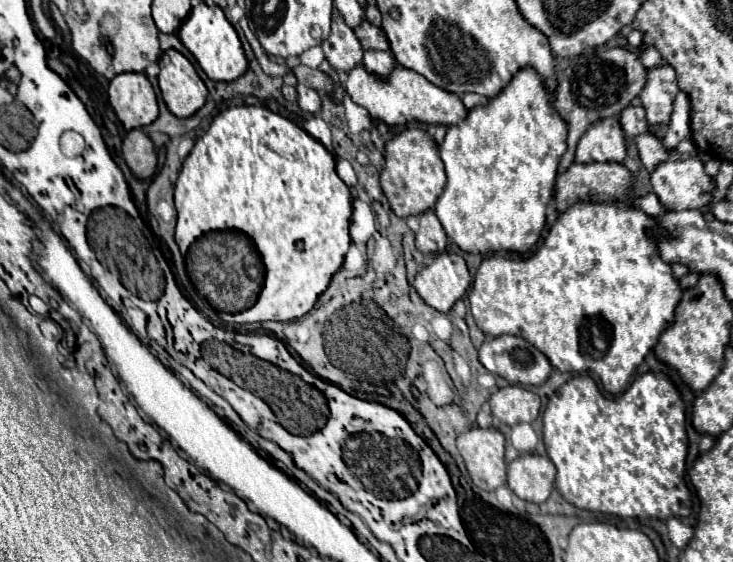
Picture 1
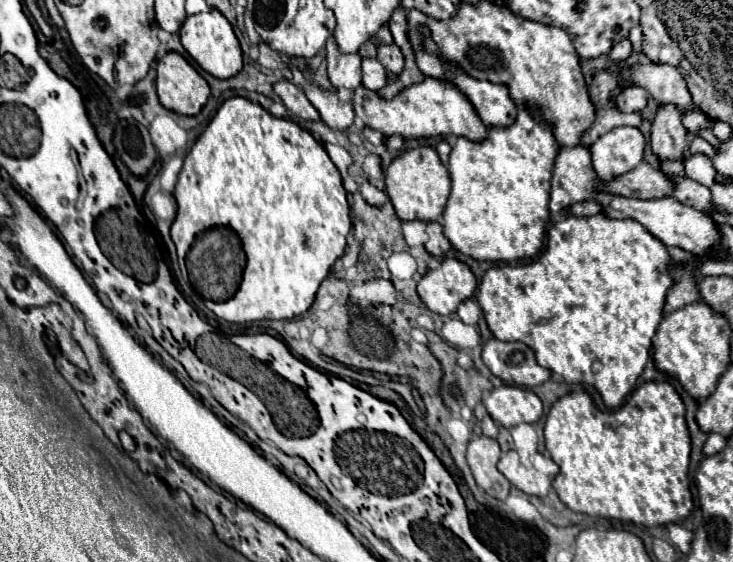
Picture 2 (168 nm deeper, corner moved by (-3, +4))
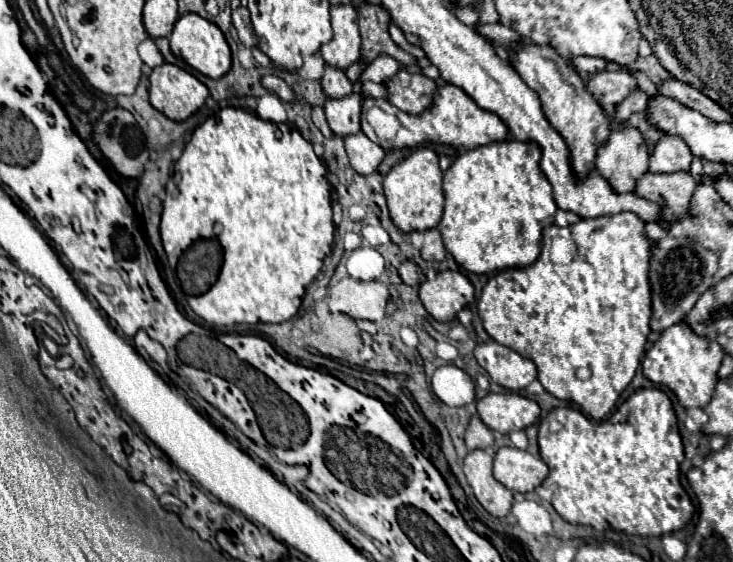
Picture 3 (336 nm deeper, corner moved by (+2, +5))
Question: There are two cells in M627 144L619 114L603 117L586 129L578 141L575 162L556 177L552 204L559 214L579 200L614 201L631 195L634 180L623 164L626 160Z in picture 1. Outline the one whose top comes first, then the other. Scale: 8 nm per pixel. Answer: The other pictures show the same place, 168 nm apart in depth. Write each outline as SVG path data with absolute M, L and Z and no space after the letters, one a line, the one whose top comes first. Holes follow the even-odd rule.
M619 114L603 117L588 127L579 139L575 162L616 162L626 160L628 141L622 131Z
M573 162L566 171L558 173L552 198L552 204L559 214L565 212L579 200L614 201L631 195L632 182L631 172L623 163L616 162L594 162L576 163Z

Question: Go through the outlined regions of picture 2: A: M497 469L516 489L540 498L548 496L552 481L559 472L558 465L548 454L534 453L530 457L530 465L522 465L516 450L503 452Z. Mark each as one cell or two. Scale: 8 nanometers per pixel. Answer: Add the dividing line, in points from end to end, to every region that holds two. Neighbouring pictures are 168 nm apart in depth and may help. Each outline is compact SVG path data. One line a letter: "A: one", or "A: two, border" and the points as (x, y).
A: one

